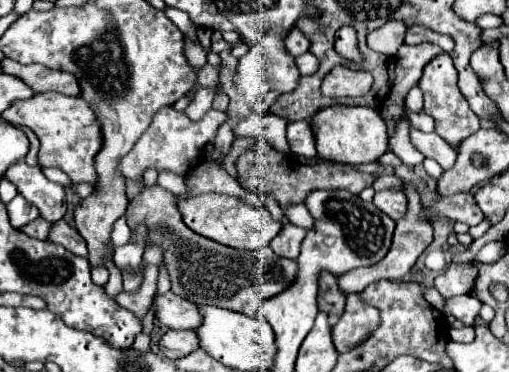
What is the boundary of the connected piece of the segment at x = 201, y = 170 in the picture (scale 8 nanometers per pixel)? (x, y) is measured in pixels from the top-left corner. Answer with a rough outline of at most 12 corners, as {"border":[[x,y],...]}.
{"border":[[214,162],[186,174],[186,194],[214,192],[240,198],[250,206],[264,206],[256,194],[242,190],[238,180]]}

